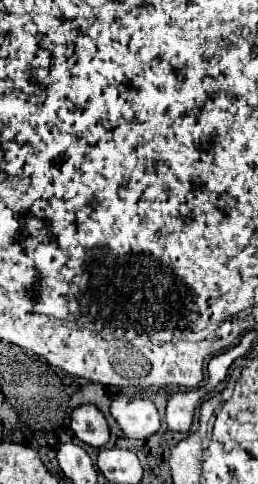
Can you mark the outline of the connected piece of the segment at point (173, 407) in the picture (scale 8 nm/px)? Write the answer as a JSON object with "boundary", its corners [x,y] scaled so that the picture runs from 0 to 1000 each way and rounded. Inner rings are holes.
{"boundary":[[[767,804],[760,810],[674,812],[651,820],[643,837],[643,874],[682,893],[733,893],[756,845],[767,837]]]}

